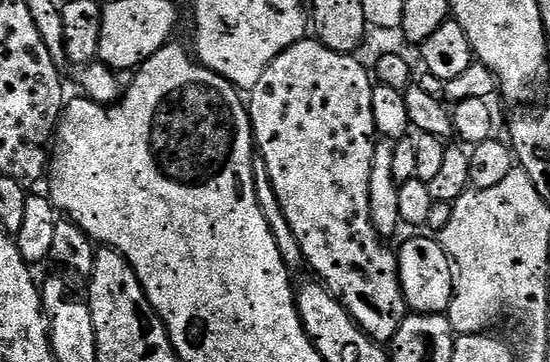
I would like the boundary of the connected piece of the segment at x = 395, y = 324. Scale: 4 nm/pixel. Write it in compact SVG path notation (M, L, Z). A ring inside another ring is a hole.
M303 39L296 44L288 47L287 50L284 50L282 54L276 55L274 59L272 59L270 65L264 71L262 76L259 79L256 87L248 93L248 108L250 111L250 125L254 129L254 143L256 146L257 156L261 159L261 161L266 164L268 167L268 179L272 179L272 187L276 191L276 199L280 199L280 207L284 207L284 215L288 215L288 223L292 227L292 235L296 235L296 239L300 243L300 247L304 251L304 255L306 256L307 266L312 270L314 268L314 273L319 282L325 285L326 290L328 290L333 297L340 303L345 309L348 311L348 315L352 315L352 319L354 322L359 325L367 333L372 340L379 343L389 343L394 340L394 336L396 335L396 331L400 327L400 323L403 319L408 316L408 310L406 308L406 300L404 299L404 295L402 294L402 288L400 287L400 275L398 274L398 255L397 252L393 248L389 249L387 242L381 237L380 234L376 231L376 227L372 223L372 215L370 214L369 207L369 197L368 197L368 178L372 175L372 155L374 154L374 146L376 144L376 132L373 123L373 109L372 109L372 93L375 88L375 82L372 80L372 73L369 68L366 68L357 61L354 55L348 53L341 53L340 51L332 51L329 50L328 47L321 44L321 42L317 39Z

